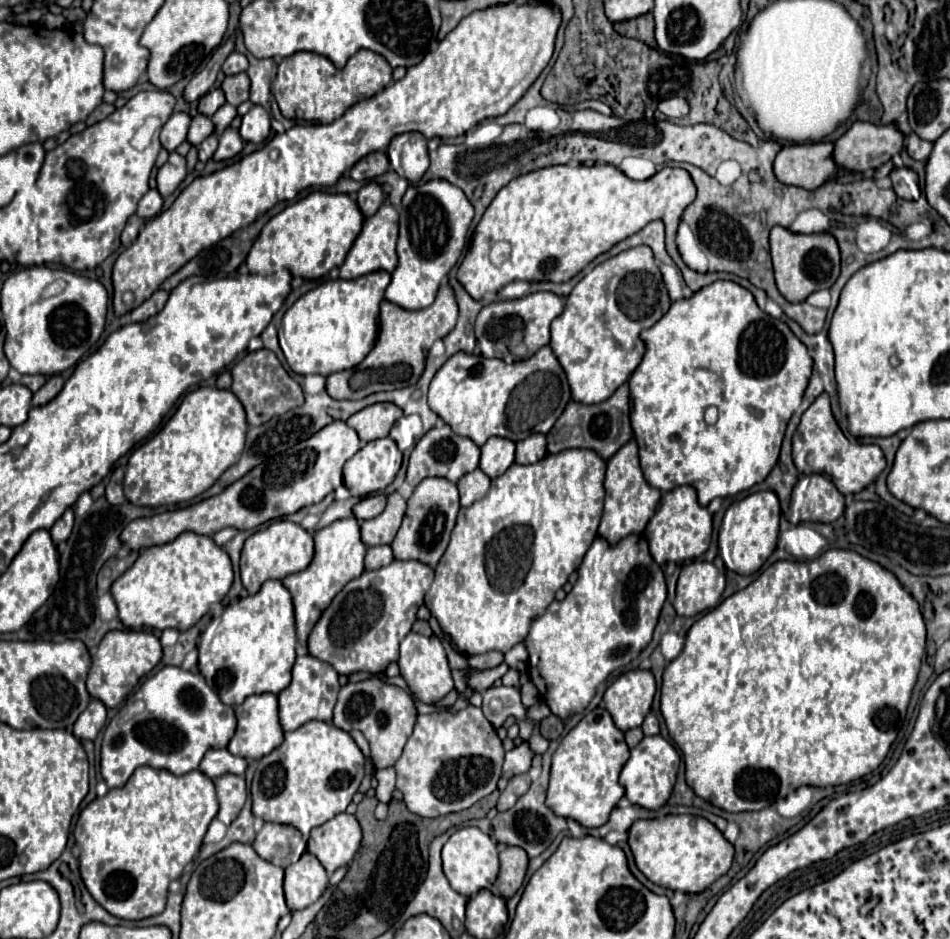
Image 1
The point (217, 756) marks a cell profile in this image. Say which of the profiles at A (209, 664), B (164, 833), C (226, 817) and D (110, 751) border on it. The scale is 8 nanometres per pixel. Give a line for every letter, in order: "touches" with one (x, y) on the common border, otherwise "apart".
A: apart
B: touches (204, 774)
C: touches (229, 773)
D: touches (207, 751)

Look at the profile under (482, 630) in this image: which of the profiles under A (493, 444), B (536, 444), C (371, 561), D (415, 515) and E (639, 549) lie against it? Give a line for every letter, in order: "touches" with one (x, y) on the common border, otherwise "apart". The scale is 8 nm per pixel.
A: touches (504, 472)
B: touches (531, 463)
C: apart
D: touches (449, 537)
E: touches (537, 617)

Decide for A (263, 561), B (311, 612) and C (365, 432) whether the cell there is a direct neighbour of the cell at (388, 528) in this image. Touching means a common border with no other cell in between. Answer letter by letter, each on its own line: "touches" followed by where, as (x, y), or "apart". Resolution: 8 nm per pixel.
A: apart
B: touches (360, 535)
C: apart

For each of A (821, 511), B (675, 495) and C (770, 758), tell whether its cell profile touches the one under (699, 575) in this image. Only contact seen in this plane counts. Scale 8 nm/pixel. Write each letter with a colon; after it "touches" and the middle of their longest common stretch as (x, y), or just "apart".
A: apart
B: touches (690, 560)
C: touches (713, 607)

